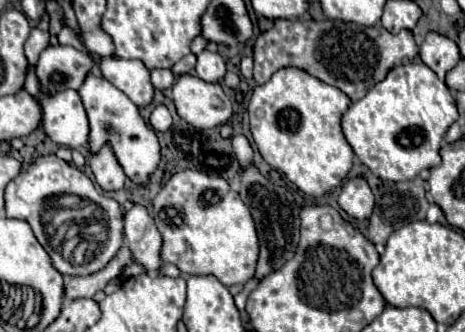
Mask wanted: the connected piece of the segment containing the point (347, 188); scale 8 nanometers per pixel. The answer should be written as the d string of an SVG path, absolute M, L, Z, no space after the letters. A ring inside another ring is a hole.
M363 177L347 179L341 195L339 195L339 207L349 213L355 219L367 219L373 211L373 193Z

